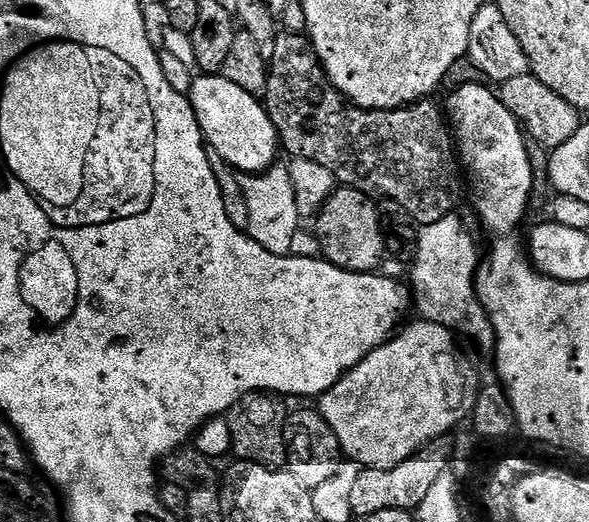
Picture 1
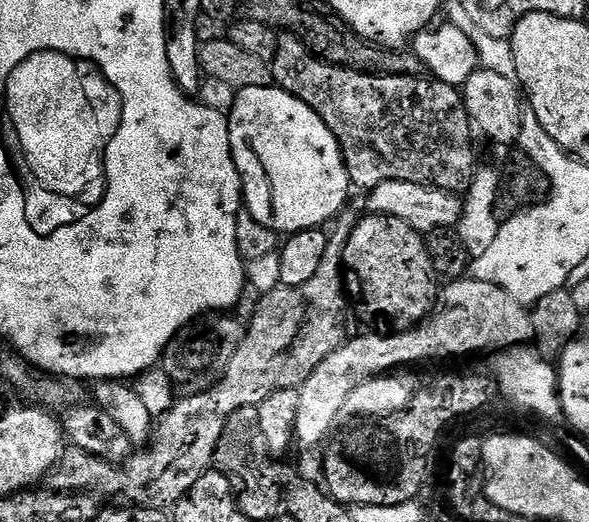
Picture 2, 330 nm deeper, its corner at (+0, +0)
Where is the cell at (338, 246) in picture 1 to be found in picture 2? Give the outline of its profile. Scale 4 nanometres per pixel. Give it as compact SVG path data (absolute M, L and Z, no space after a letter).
M361 215L344 247L344 266L360 283L360 300L369 318L376 320L377 333L410 330L428 319L437 307L436 295L442 288L436 285L438 277L425 237L414 226L406 226L402 218Z

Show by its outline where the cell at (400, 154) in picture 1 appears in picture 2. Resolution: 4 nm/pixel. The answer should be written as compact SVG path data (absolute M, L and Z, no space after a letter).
M287 34L278 35L278 54L274 54L271 65L275 87L284 92L289 92L291 96L302 102L306 102L306 106L310 106L310 110L318 113L322 122L326 122L326 126L330 126L330 134L334 134L334 138L340 147L340 153L344 155L344 165L348 171L349 181L355 187L357 184L358 187L364 188L363 190L371 190L377 188L382 182L397 180L398 182L414 182L427 188L441 188L447 192L457 194L467 193L469 186L472 184L472 179L476 177L478 163L476 164L476 148L472 145L474 125L468 118L468 111L464 105L460 88L451 88L446 82L435 78L425 78L424 76L371 76L370 74L355 72L349 68L339 68L333 64L328 64L324 60L319 60L317 56L312 55L310 49L298 37Z

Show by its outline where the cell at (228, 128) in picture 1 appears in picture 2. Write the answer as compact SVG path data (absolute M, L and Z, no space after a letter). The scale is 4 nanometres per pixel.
M275 86L241 88L226 115L230 130L230 150L240 175L242 204L251 216L262 222L262 226L270 226L270 230L281 234L323 229L344 211L349 203L350 189L344 155L340 153L334 134L330 134L330 126L326 126L326 122L322 122L319 114L310 110L306 102Z

